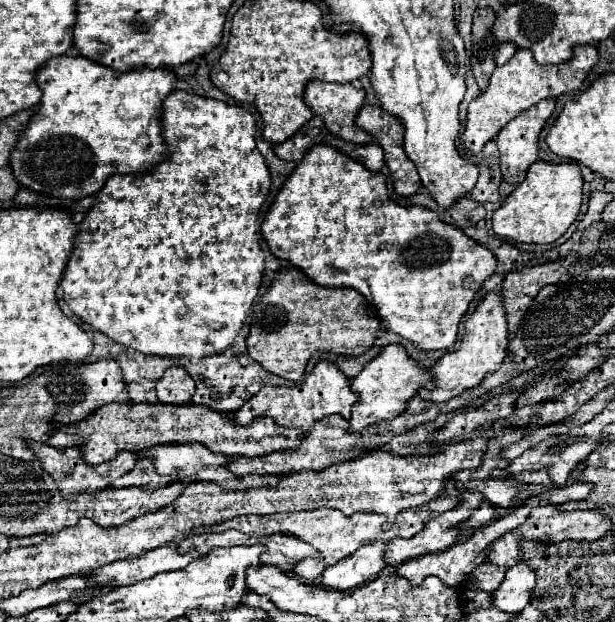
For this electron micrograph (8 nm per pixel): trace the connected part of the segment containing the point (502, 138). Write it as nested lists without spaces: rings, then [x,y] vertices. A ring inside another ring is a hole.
[[[543,99],[537,105],[533,105],[531,109],[527,109],[525,113],[517,115],[515,119],[511,119],[497,135],[495,143],[499,147],[501,153],[501,173],[503,179],[511,185],[519,185],[525,179],[525,173],[529,169],[531,163],[537,161],[537,153],[539,153],[539,133],[545,125],[545,121],[551,117],[555,109],[555,99]]]

